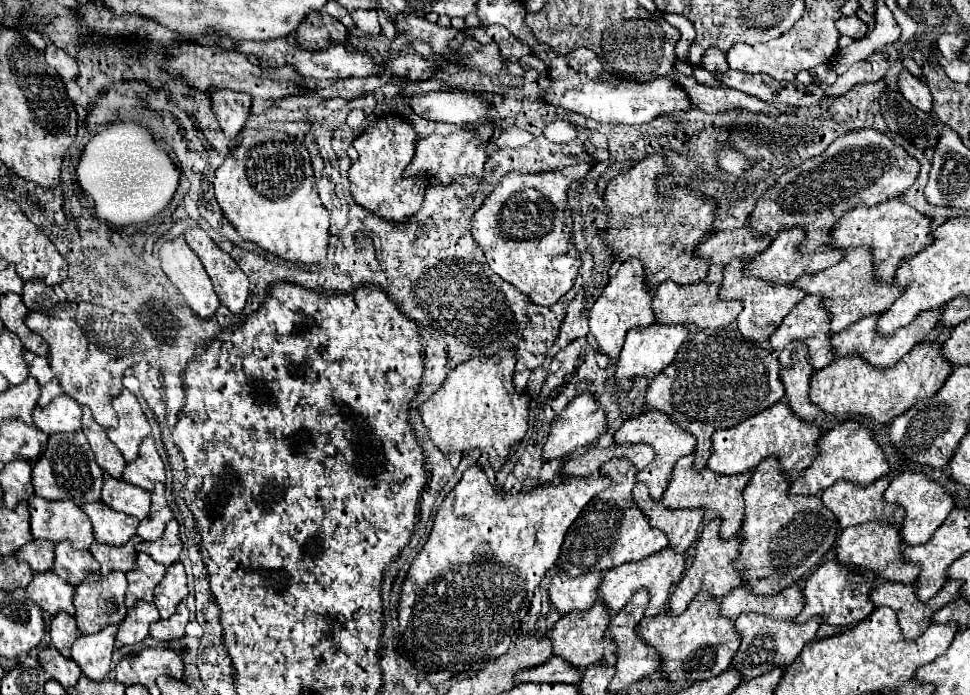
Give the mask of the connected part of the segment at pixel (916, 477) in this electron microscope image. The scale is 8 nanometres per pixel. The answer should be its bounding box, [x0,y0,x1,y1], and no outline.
[883,472,953,546]

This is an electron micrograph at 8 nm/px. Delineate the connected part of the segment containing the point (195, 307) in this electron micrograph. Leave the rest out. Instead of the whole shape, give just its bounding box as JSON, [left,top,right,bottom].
[159,236,221,320]

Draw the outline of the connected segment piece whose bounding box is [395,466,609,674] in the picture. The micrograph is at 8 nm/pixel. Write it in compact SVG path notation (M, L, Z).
M471 466L469 470L463 472L463 478L459 480L459 484L445 496L445 500L441 502L439 510L437 510L437 516L433 520L433 530L429 534L429 540L427 544L421 548L421 552L417 554L417 558L413 560L409 572L407 572L407 578L401 586L401 596L399 596L399 604L397 604L397 622L399 622L399 628L397 628L397 652L407 660L409 658L409 664L415 666L417 672L425 672L425 674L435 674L435 672L469 672L469 670L477 670L481 666L485 666L485 662L493 662L497 660L501 654L505 654L505 650L509 648L509 644L515 640L519 628L521 628L521 622L523 618L527 616L527 610L529 610L529 604L531 604L531 598L533 598L533 590L539 586L539 582L543 580L543 576L547 574L547 570L555 564L557 556L559 556L559 548L563 544L563 538L565 538L565 532L569 530L569 526L575 522L575 518L579 516L579 512L585 508L585 504L595 496L599 494L601 490L605 490L609 486L609 478L603 478L603 476L597 476L597 478L569 478L569 480L563 480L561 484L551 484L549 488L533 488L533 490L523 490L523 492L517 492L517 494L501 494L499 490L495 490L485 472L477 466Z

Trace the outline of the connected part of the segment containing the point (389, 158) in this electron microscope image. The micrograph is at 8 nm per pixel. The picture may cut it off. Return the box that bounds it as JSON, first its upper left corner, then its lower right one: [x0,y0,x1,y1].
[349,116,429,226]

